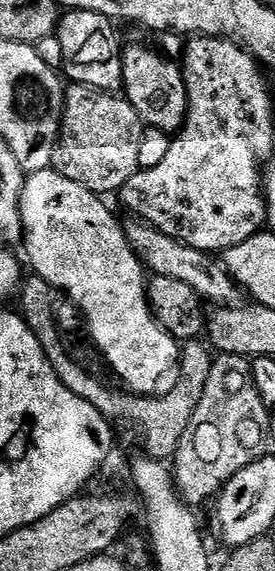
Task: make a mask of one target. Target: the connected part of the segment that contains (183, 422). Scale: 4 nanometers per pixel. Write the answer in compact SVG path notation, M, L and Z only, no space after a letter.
M38 276L24 277L23 285L20 286L17 295L20 306L18 309L23 319L31 325L31 330L37 336L37 340L43 345L45 356L55 365L57 376L64 379L68 388L77 396L81 396L86 402L97 407L104 418L108 420L116 420L115 418L119 417L128 418L143 433L143 442L147 445L146 453L150 457L160 460L174 459L177 444L181 444L181 436L185 436L185 428L189 428L189 420L193 420L193 412L197 412L197 404L205 392L205 384L209 380L213 361L212 351L206 345L203 347L204 343L199 340L186 343L181 350L179 379L168 394L127 396L123 403L119 403L115 398L99 398L99 386L87 375L86 368L79 362L71 362L71 354L63 343L63 334L59 331L58 320L55 319L55 298L57 299L56 291L51 289L51 285L44 278Z

